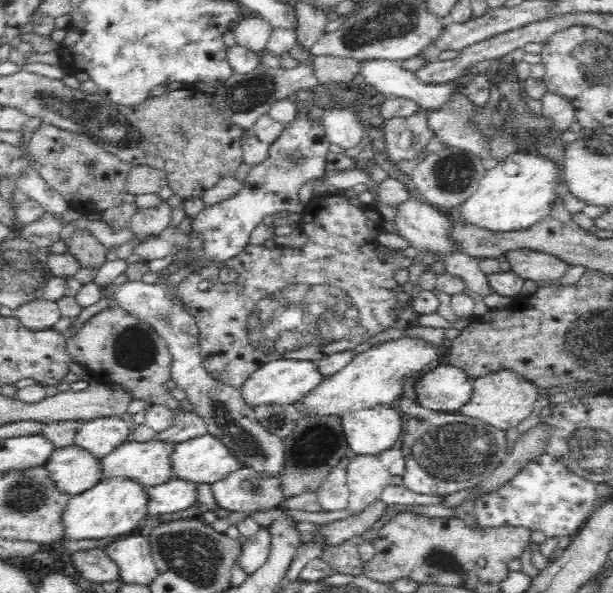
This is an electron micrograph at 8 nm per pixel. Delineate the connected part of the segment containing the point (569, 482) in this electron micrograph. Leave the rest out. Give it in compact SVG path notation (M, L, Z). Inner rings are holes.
M547 453L530 460L513 479L492 494L483 494L475 502L475 520L481 529L522 527L539 531L547 538L577 534L595 512L596 485L571 473Z

